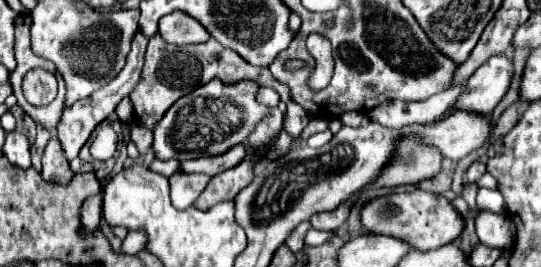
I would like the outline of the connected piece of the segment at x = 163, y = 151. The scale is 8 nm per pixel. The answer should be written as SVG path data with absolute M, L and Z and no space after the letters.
M211 79L199 89L187 93L171 109L165 113L161 123L155 127L153 135L153 151L157 159L195 159L205 155L219 155L231 149L233 145L243 143L249 133L257 127L257 123L269 113L271 107L255 101L255 93L259 91L257 81L239 81L239 83L223 83L219 79Z

